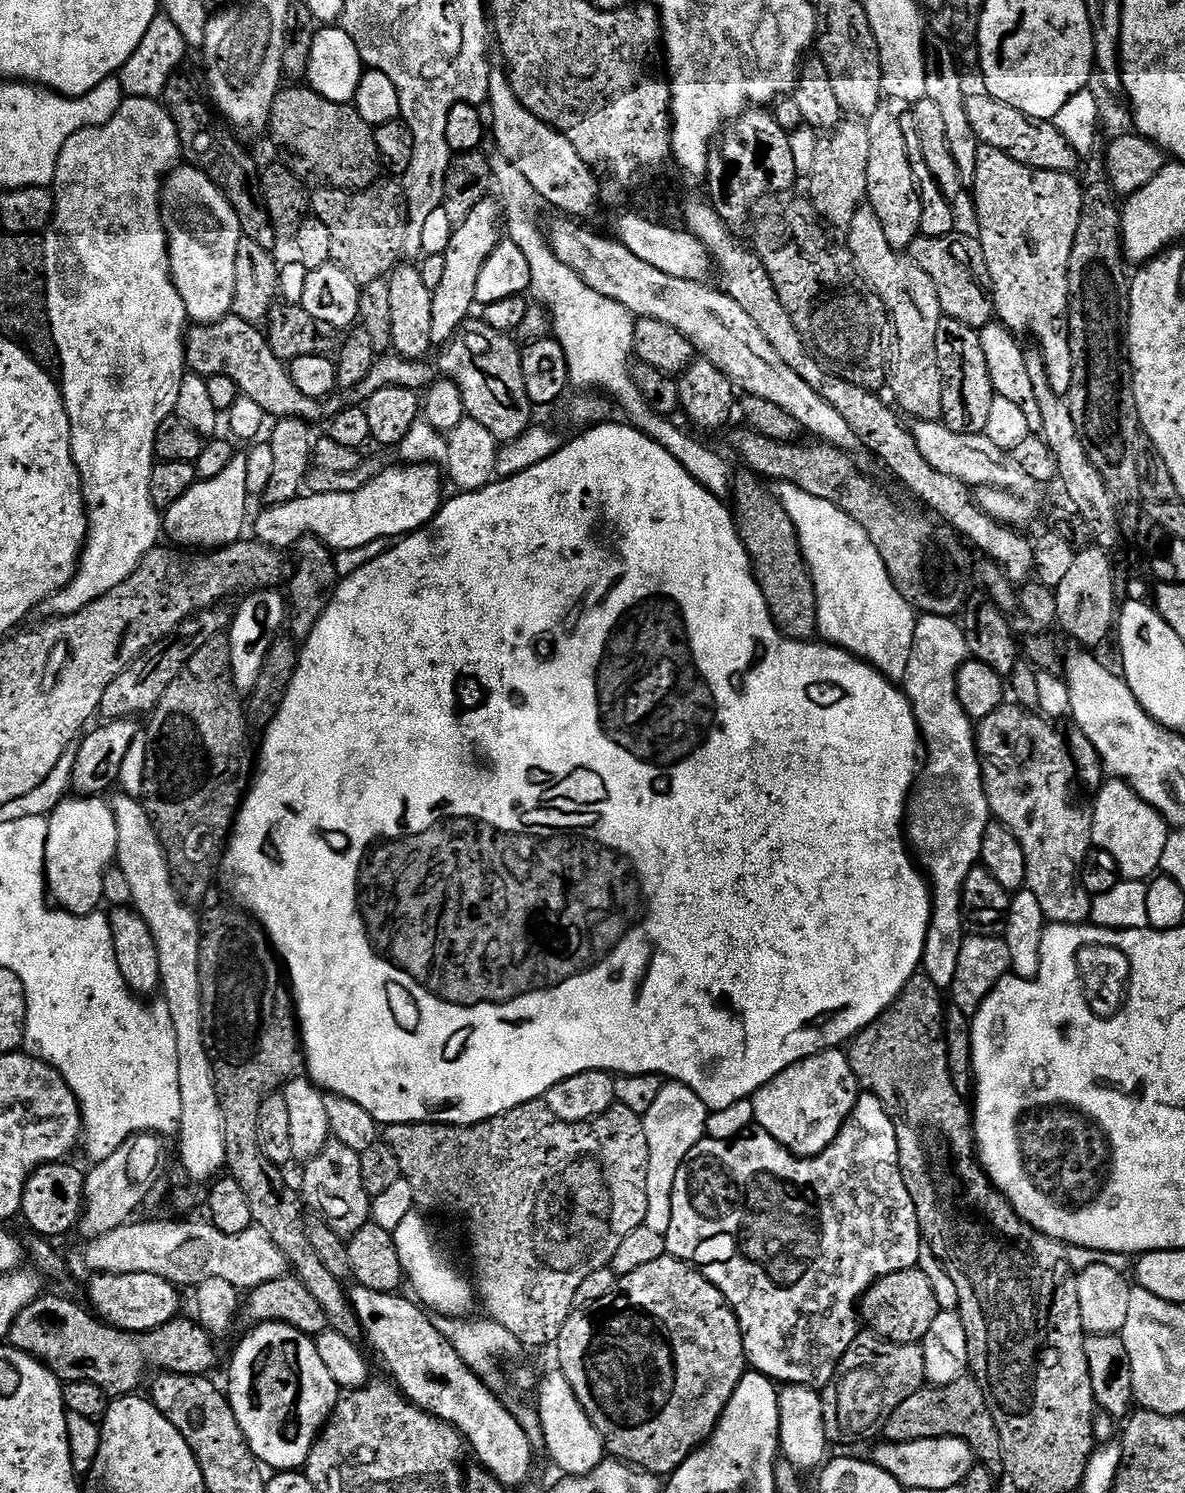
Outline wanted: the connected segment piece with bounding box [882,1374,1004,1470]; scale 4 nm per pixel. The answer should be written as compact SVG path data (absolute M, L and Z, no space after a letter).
M965 1374L958 1382L950 1382L945 1388L925 1386L919 1392L910 1394L894 1414L882 1426L882 1436L889 1444L905 1444L915 1440L933 1440L953 1436L964 1440L972 1448L977 1461L983 1467L999 1469L1004 1462L1004 1451L994 1418L986 1406L986 1398L973 1380Z

